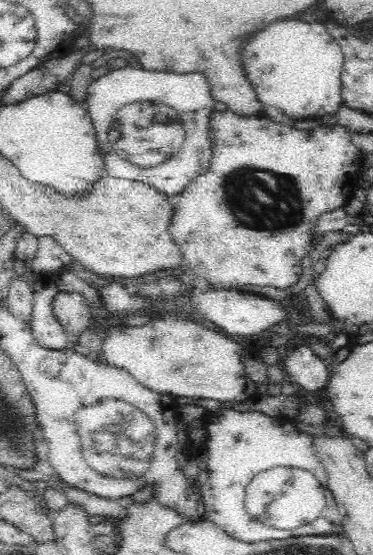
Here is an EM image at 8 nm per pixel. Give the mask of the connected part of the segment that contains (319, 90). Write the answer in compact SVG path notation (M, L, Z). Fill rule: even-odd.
M277 21L243 45L239 54L247 80L257 91L257 99L263 105L275 105L295 121L334 115L343 104L340 81L343 53L321 23Z

